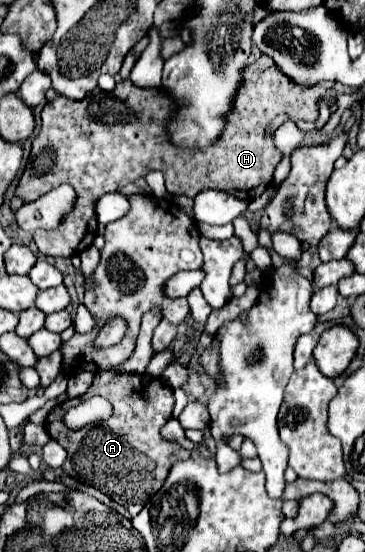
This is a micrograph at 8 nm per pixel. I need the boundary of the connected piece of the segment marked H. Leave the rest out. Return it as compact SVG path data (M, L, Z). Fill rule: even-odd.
M262 55L256 63L244 69L244 83L238 89L234 109L228 115L224 137L208 149L180 149L168 141L166 123L176 105L162 89L140 89L128 79L120 81L112 93L94 89L82 101L56 97L42 109L42 127L32 141L28 169L22 173L16 197L22 201L36 201L50 189L72 183L78 193L78 203L62 220L57 230L38 229L33 240L40 253L54 257L70 257L82 253L92 245L98 229L94 203L100 195L118 191L148 173L148 159L152 171L160 169L166 179L166 189L172 195L194 197L206 189L218 189L242 199L256 199L270 185L282 153L274 149L272 139L264 139L266 125L278 115L288 113L294 121L316 121L318 99L332 89L332 81L324 81L314 89L292 85L274 61ZM160 135L160 139L158 139Z

